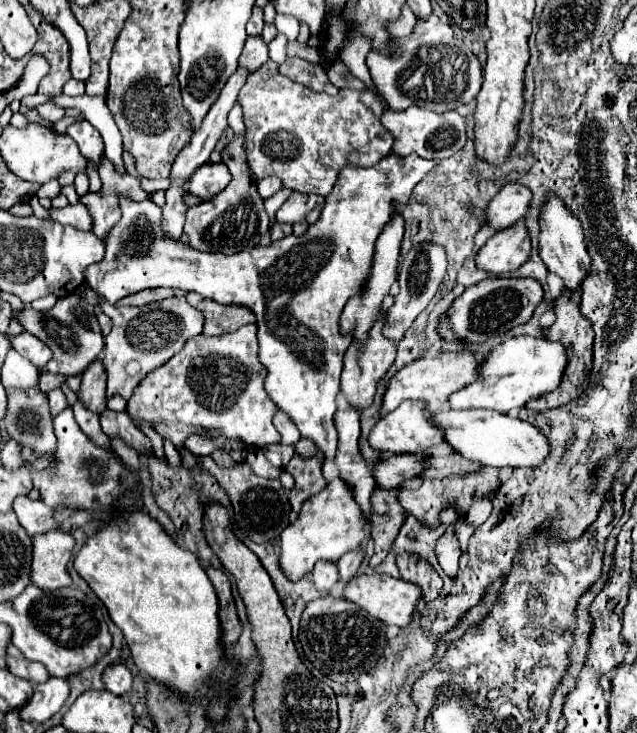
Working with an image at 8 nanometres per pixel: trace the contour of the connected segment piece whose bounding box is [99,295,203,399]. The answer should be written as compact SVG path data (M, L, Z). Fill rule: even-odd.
M99 295L99 307L113 321L113 329L105 337L103 349L103 365L107 369L107 397L119 393L121 397L129 399L135 385L149 371L161 367L175 353L179 353L187 339L201 333L203 325L201 311L191 307L183 295L155 301L145 307L115 307Z

